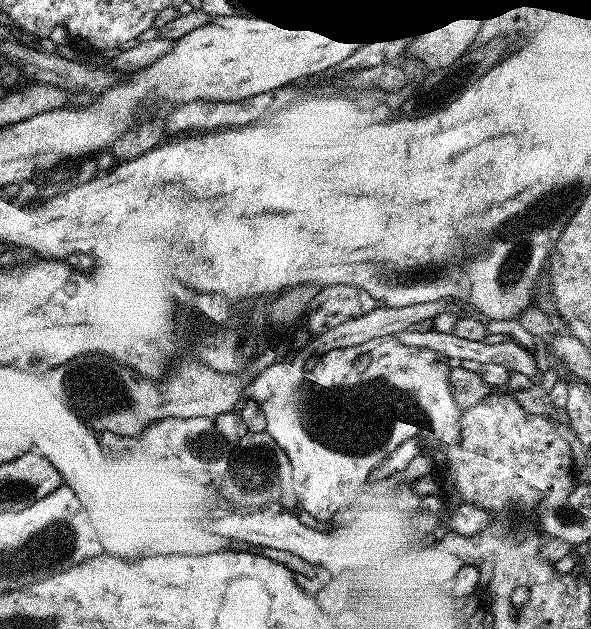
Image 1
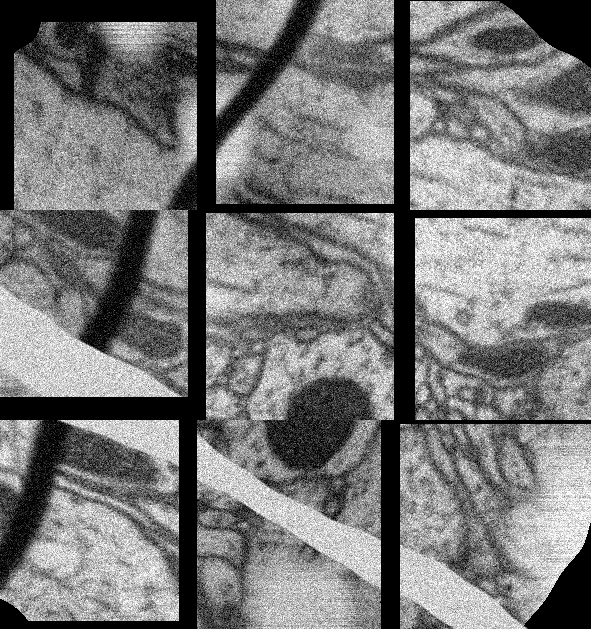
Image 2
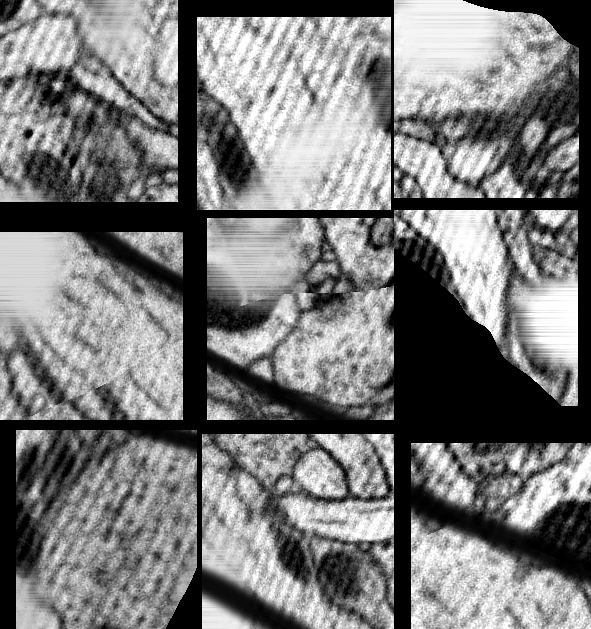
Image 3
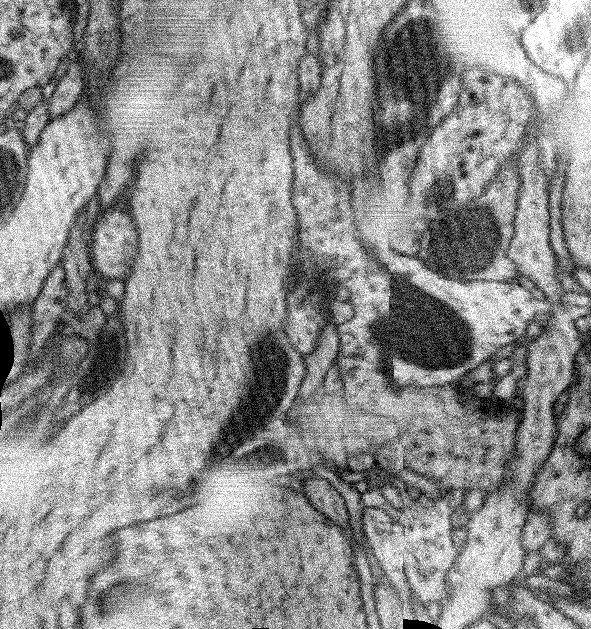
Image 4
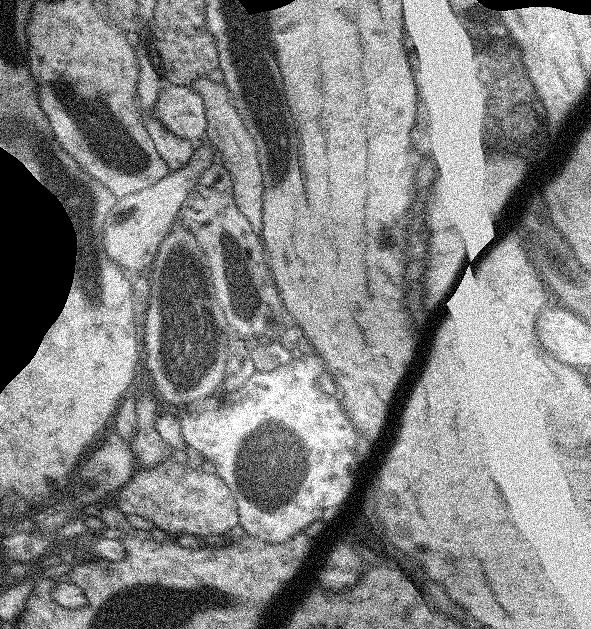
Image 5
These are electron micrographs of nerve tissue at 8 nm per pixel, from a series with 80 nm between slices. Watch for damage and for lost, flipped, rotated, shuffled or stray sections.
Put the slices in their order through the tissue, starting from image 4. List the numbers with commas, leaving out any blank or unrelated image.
4, 1, 3, 2, 5

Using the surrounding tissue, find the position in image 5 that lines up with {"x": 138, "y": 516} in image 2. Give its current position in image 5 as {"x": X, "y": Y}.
{"x": 134, "y": 383}

